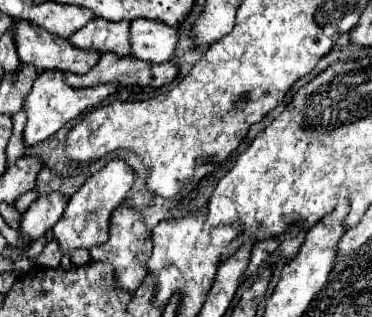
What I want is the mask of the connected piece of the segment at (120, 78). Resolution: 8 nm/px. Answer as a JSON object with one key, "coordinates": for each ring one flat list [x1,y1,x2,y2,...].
{"coordinates":[[106,53,100,57,94,69,90,69,84,75,64,73,66,83,74,89,82,87,94,87,100,83,114,83,120,87,128,85,150,85,150,87,162,87,170,83,178,73,178,67,172,63,152,65,134,57,118,57,114,53]]}

